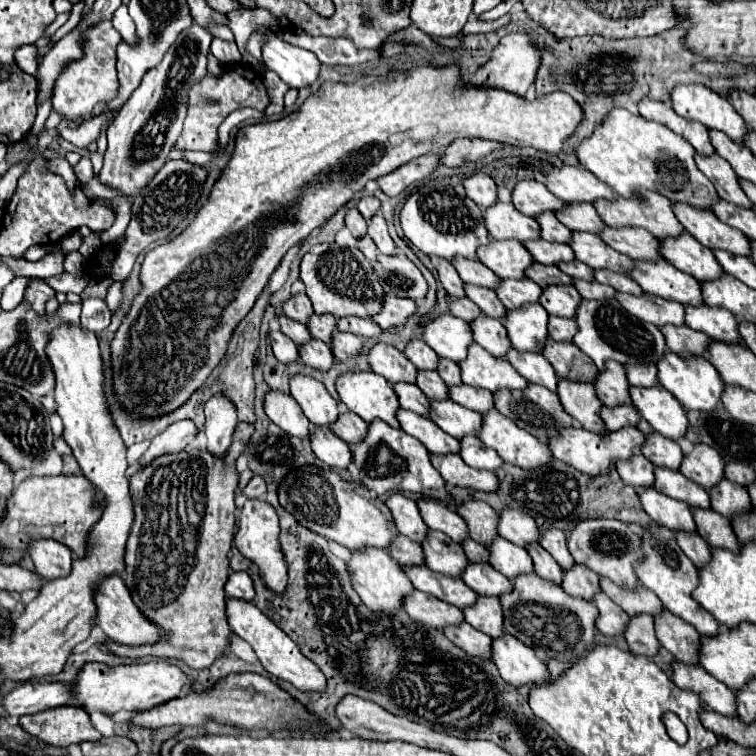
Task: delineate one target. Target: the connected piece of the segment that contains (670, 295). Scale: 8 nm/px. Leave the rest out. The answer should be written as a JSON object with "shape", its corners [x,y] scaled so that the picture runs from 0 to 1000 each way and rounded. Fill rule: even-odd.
{"shape":[[[844,345],[844,353],[833,358],[833,364],[860,390],[876,393],[881,398],[897,398],[902,403],[915,403],[915,406],[931,403],[926,372],[921,372],[915,364],[897,358],[886,348]]]}

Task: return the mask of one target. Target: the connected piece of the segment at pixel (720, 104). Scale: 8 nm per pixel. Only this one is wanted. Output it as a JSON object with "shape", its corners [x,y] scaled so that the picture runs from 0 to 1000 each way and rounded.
{"shape":[[[902,112],[889,120],[892,147],[910,160],[923,160],[937,171],[960,176],[968,187],[984,189],[992,176],[984,157],[971,147],[960,128],[931,112]]]}

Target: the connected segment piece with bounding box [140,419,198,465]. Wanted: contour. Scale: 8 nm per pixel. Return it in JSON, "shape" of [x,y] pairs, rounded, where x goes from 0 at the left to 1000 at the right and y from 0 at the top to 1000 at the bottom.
{"shape":[[[251,554],[233,557],[217,573],[212,573],[209,578],[201,581],[201,589],[196,591],[196,597],[185,607],[185,615],[198,612],[209,602],[241,597],[246,589],[251,589],[254,583],[259,583],[259,578],[262,578],[262,567],[259,567],[257,557],[251,557]]]}

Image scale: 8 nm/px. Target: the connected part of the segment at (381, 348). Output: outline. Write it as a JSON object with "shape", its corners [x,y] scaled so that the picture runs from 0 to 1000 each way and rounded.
{"shape":[[[497,454],[489,462],[489,485],[495,493],[505,496],[513,507],[550,507],[553,488],[537,475],[532,464],[526,464],[519,456],[511,454]]]}

